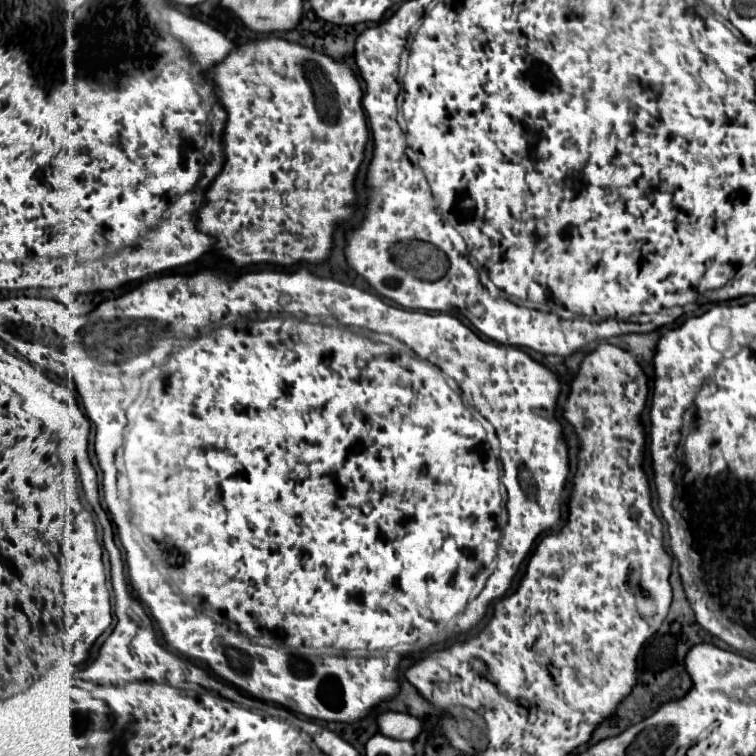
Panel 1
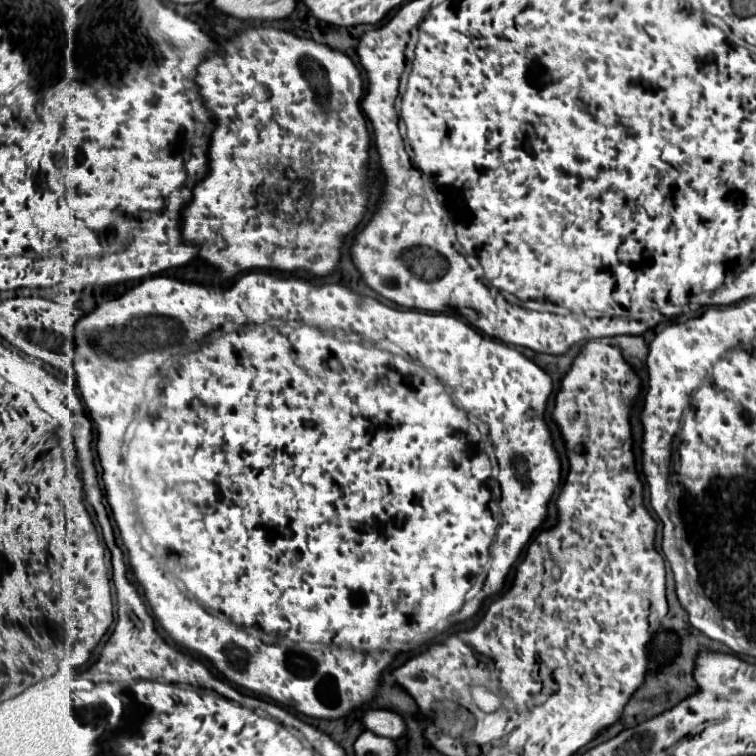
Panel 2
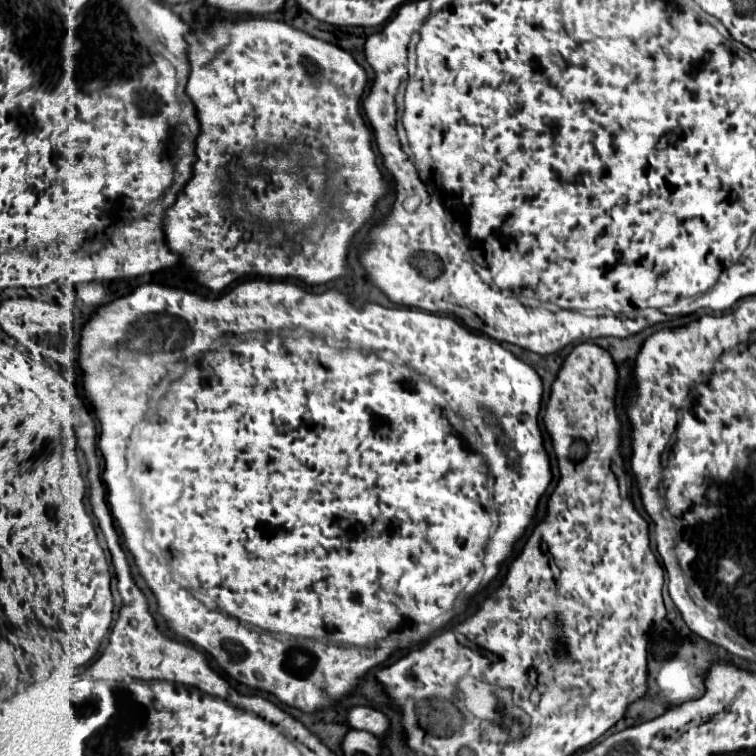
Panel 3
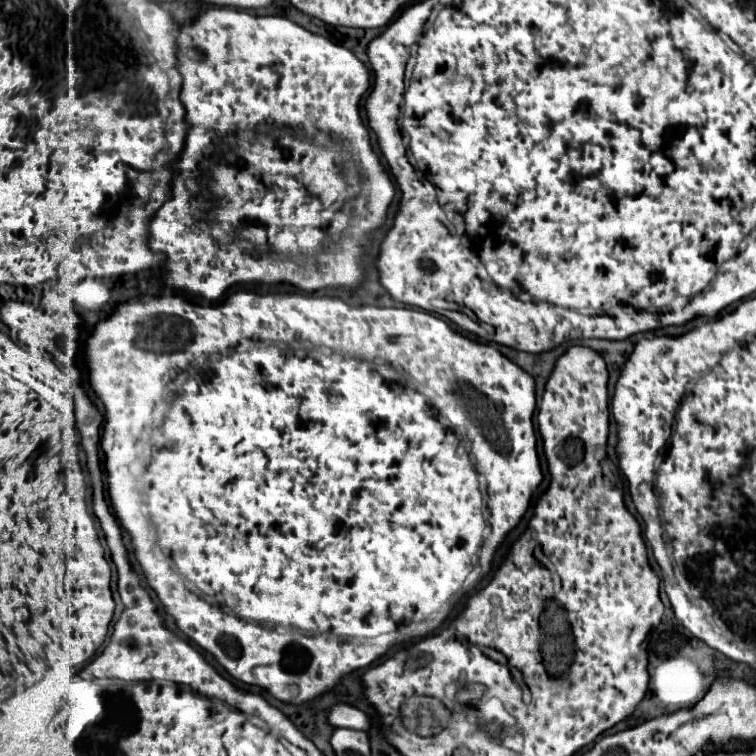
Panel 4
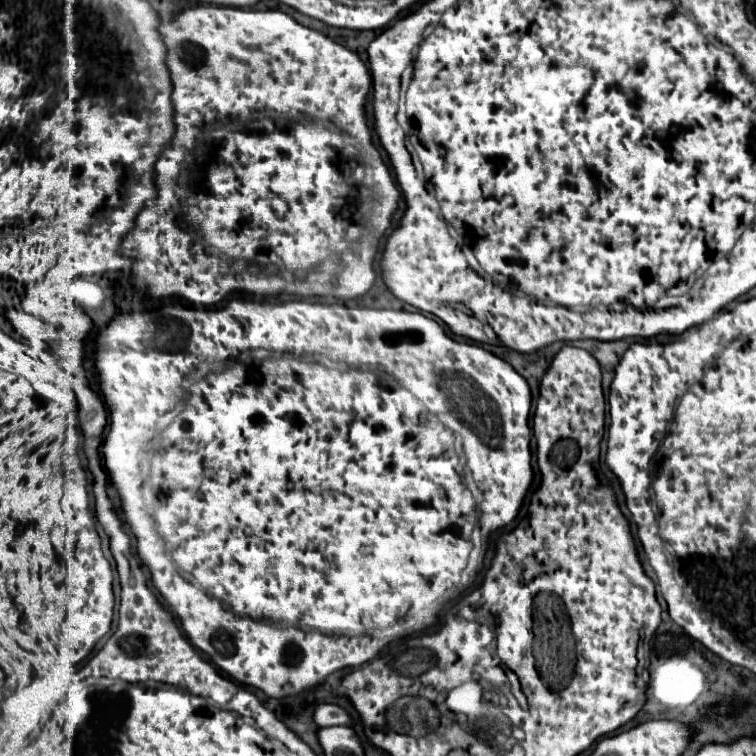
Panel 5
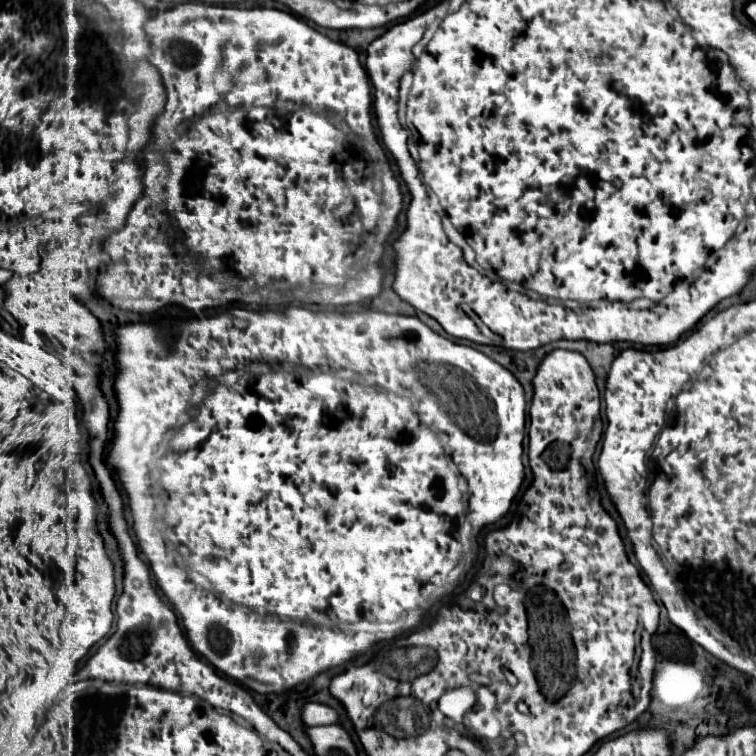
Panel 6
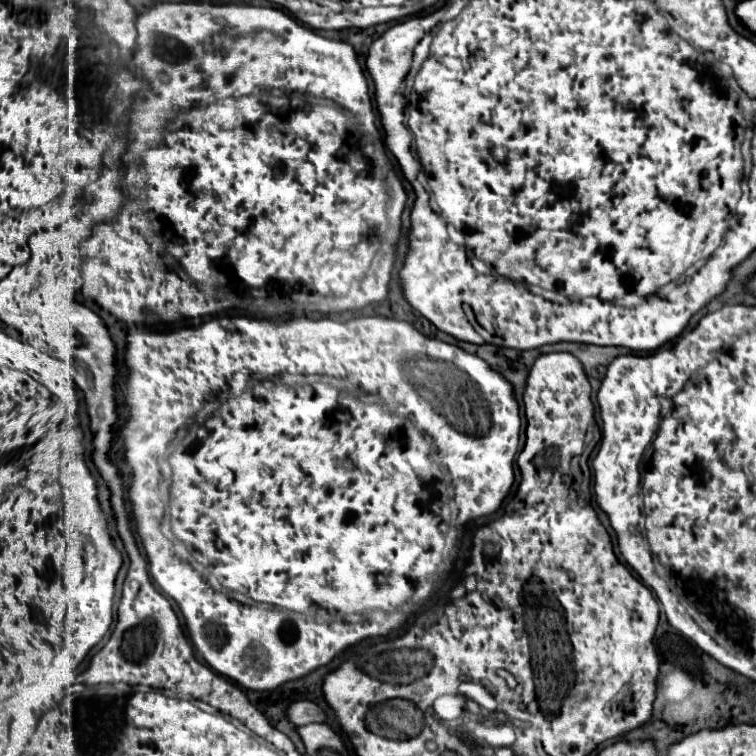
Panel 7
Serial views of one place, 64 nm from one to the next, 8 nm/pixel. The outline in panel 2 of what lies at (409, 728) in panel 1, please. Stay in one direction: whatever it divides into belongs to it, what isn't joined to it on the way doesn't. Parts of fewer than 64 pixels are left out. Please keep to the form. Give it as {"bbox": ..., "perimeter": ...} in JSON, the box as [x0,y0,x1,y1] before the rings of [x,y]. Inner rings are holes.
{"bbox":[360,708,406,738],"perimeter":[[[374,708],[364,710],[360,716],[360,722],[366,730],[384,738],[400,738],[406,730],[402,716],[390,710],[374,710]]]}

